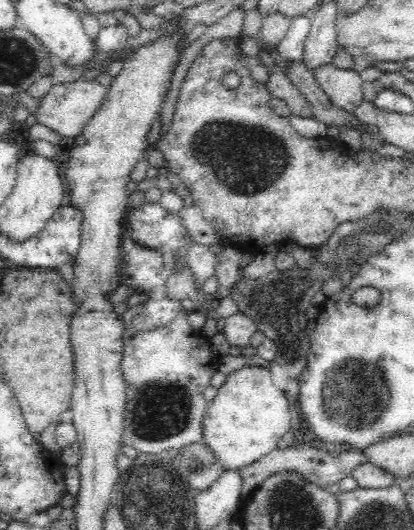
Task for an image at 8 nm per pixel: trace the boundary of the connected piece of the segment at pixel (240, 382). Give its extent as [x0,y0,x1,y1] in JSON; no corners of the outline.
[202,365,292,470]

